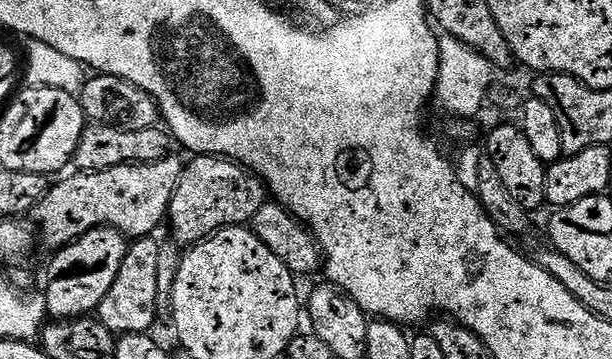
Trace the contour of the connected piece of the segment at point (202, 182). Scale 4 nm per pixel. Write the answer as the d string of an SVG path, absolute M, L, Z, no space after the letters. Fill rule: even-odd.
M196 156L192 158L189 164L183 165L180 181L168 207L166 220L169 225L172 223L171 239L180 246L191 246L207 240L220 228L247 225L262 203L259 187L261 188L261 185L234 160L222 156Z

